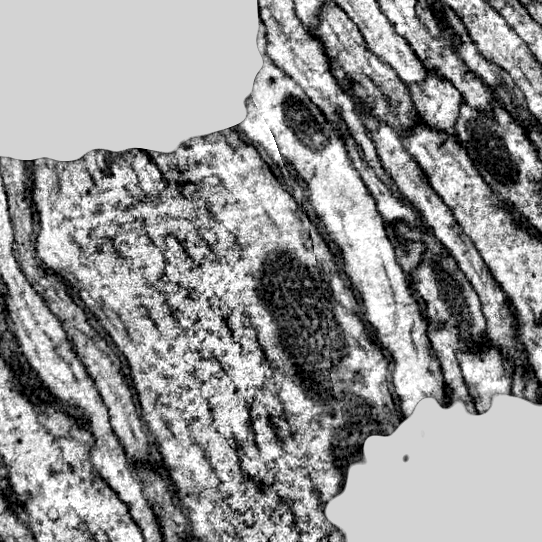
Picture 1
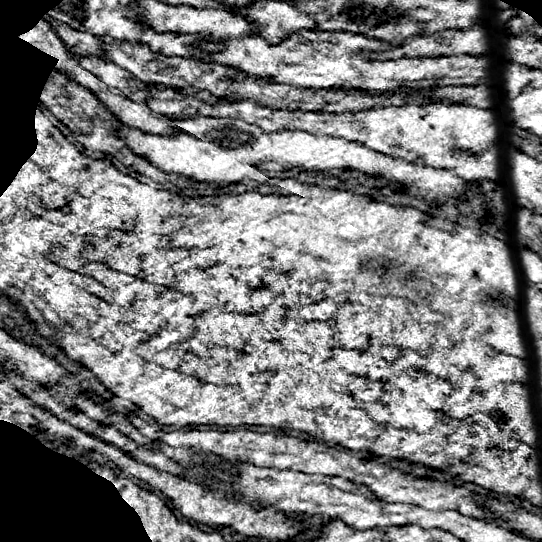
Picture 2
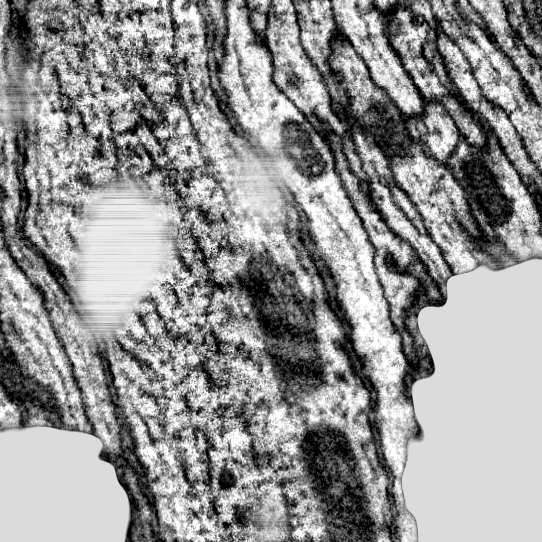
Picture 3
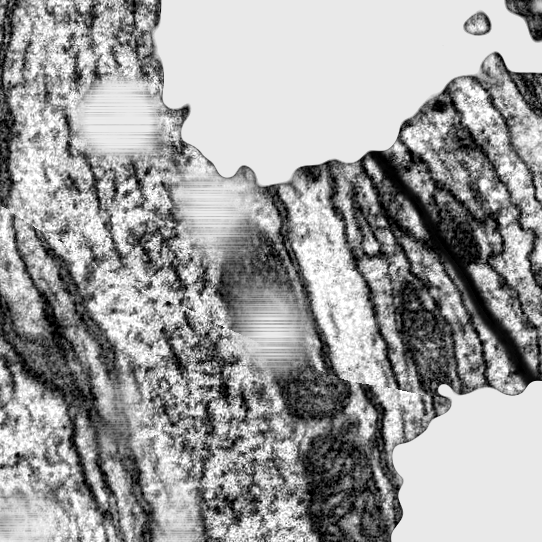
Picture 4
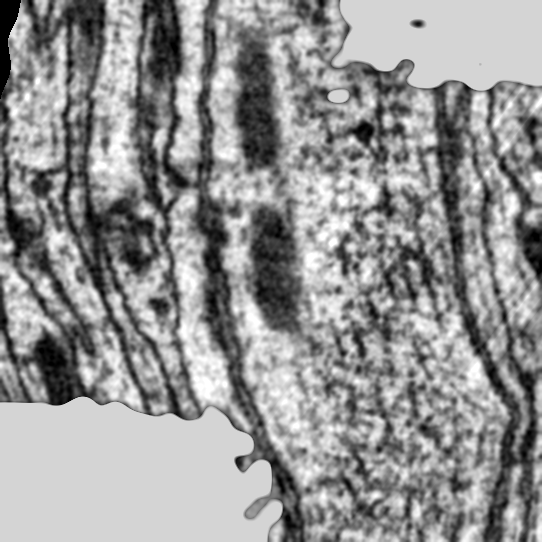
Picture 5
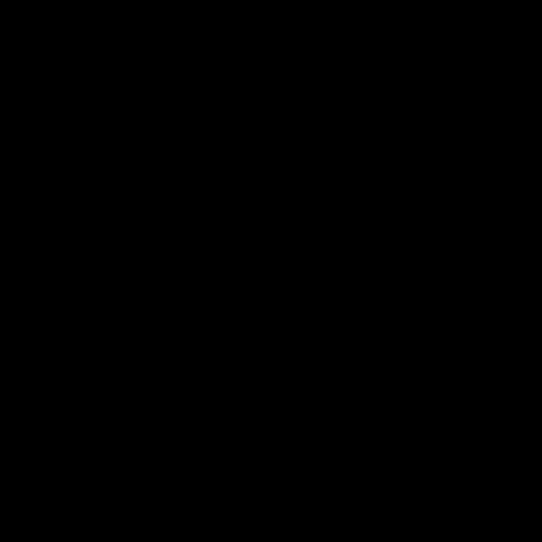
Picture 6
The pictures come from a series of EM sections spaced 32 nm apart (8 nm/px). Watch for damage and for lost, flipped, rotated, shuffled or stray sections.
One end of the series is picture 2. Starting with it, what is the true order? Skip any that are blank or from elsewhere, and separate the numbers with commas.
2, 5, 3, 1, 4

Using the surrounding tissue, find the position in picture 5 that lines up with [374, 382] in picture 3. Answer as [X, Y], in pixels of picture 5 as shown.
[199, 200]

